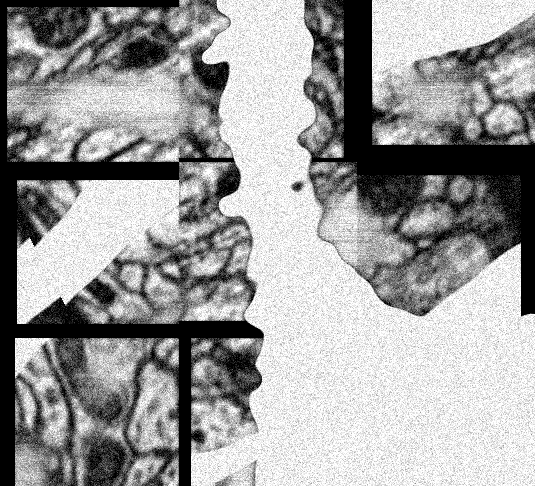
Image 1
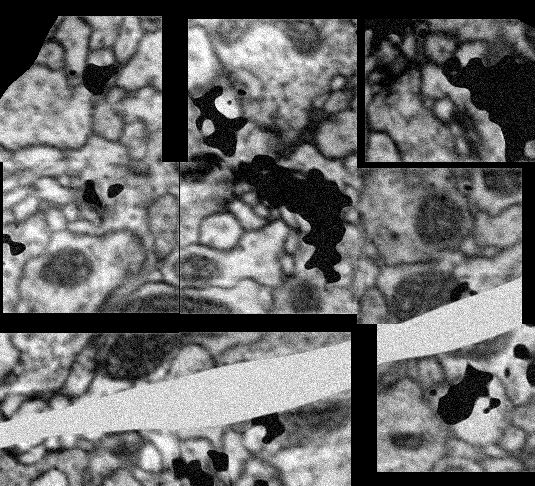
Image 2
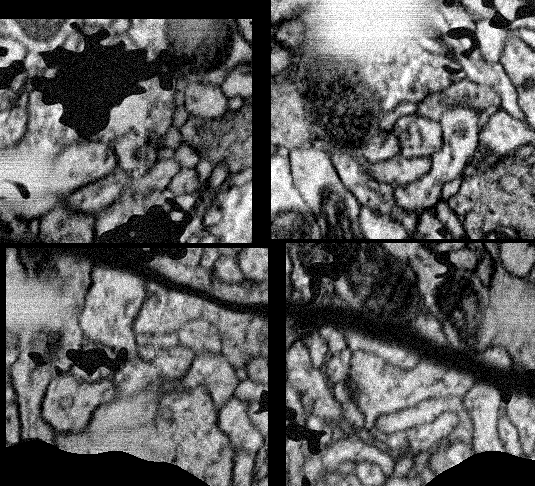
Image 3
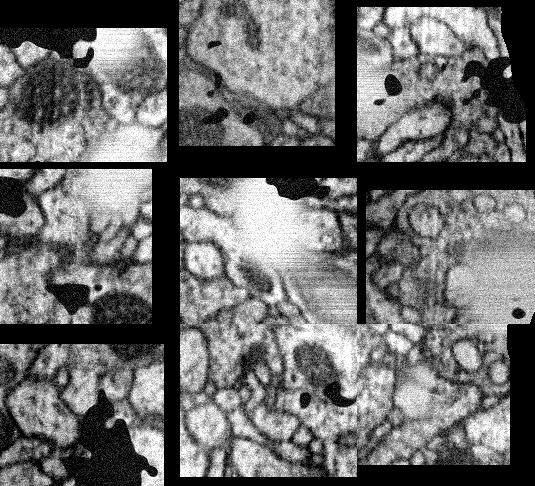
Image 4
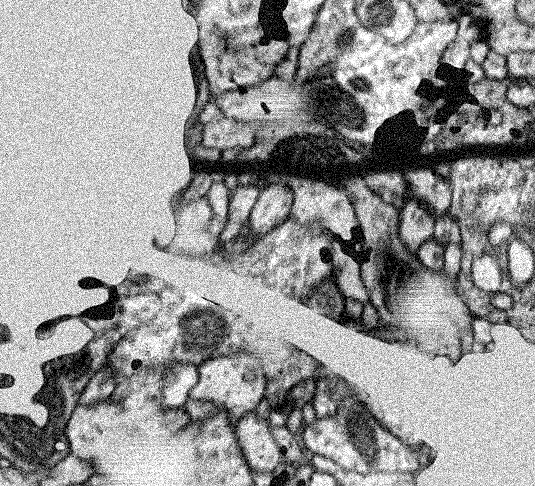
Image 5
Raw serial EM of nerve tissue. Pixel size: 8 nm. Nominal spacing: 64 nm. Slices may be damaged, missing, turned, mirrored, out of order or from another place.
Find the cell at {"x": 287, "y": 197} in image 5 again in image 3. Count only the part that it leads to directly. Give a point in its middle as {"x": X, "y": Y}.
{"x": 258, "y": 261}

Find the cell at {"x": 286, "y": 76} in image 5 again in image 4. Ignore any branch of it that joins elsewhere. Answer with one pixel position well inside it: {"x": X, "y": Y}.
{"x": 184, "y": 14}

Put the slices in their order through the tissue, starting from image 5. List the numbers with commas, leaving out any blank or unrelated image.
5, 4, 2, 1, 3

